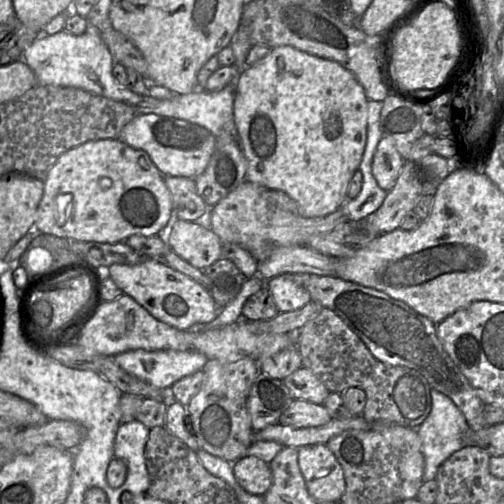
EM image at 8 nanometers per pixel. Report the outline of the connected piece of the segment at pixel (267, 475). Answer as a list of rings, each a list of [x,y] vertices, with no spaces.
[[[244,456],[233,463],[234,476],[248,493],[264,496],[272,484],[270,465],[256,456]]]

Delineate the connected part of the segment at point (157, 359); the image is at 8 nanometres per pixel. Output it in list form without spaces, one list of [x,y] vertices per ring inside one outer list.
[[[131,350],[113,357],[115,363],[129,374],[169,393],[178,380],[201,371],[207,357],[194,350],[176,351]]]

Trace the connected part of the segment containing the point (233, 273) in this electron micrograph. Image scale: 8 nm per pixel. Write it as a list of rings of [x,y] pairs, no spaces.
[[[225,258],[217,260],[202,271],[210,280],[209,292],[218,309],[234,300],[246,280],[239,268]]]

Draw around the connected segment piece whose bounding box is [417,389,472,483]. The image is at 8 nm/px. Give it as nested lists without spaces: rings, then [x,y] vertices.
[[[431,389],[431,398],[431,412],[417,429],[425,460],[423,483],[435,479],[439,467],[452,454],[468,445],[469,432],[472,431],[461,410],[449,397],[435,389]]]

